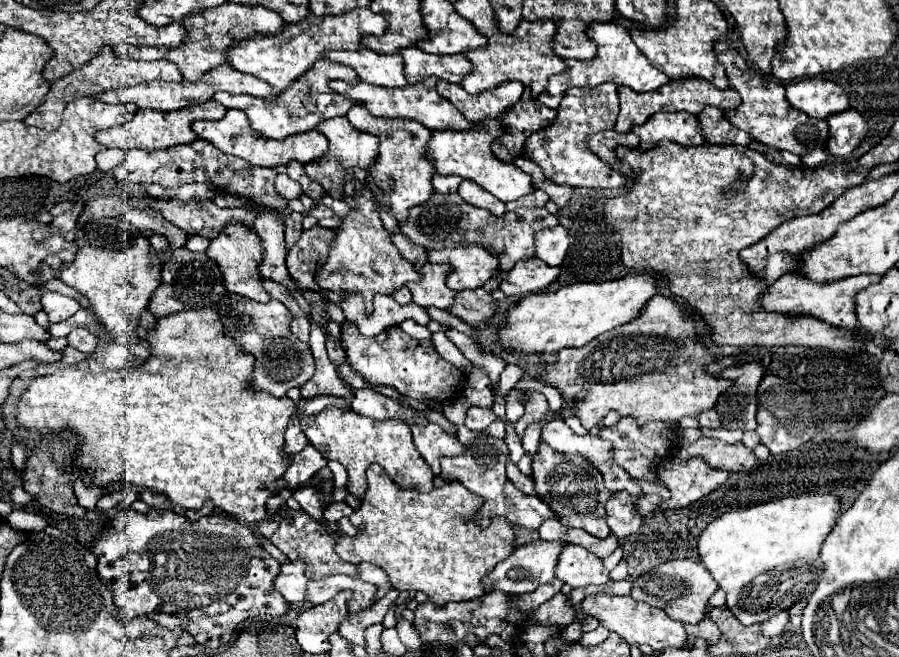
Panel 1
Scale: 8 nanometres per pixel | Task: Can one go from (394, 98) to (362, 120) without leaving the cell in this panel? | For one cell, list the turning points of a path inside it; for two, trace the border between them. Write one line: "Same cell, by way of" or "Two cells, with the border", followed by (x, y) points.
Two cells, with the border (360, 105), (363, 105), (373, 116), (381, 117), (384, 119), (416, 120), (417, 122), (423, 124), (425, 128), (428, 128), (432, 131)

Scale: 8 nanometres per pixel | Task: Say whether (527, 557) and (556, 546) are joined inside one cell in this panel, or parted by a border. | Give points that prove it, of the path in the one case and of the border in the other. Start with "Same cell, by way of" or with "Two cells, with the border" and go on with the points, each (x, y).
Same cell, by way of (541, 557)

